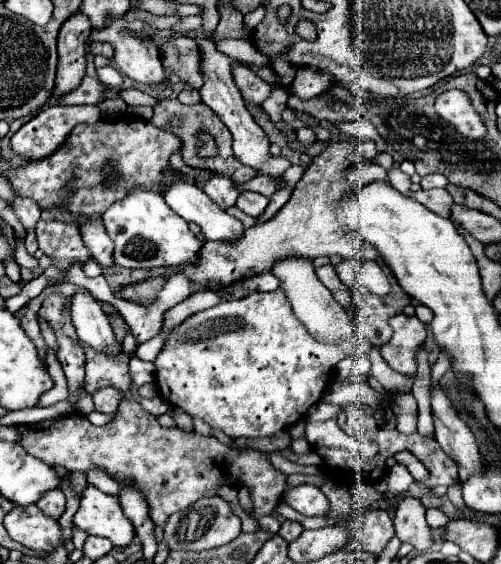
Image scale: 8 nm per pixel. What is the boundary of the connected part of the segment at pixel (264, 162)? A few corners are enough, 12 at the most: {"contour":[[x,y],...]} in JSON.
{"contour":[[197,38],[207,104],[233,134],[233,152],[279,188],[291,166],[269,154],[232,78],[232,60]]}

